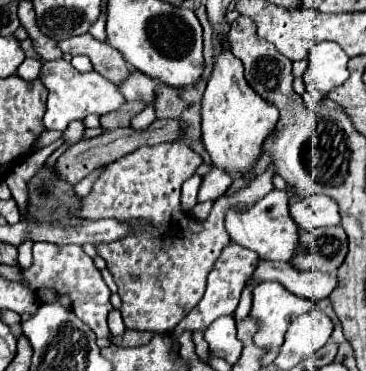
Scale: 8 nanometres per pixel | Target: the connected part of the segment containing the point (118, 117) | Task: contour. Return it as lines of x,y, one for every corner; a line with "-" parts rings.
124,102
118,110
114,110
114,114
106,114
106,116
102,116
100,124
102,124
104,130
130,126
130,118
132,118
134,114
138,114
144,106
146,106
144,102

